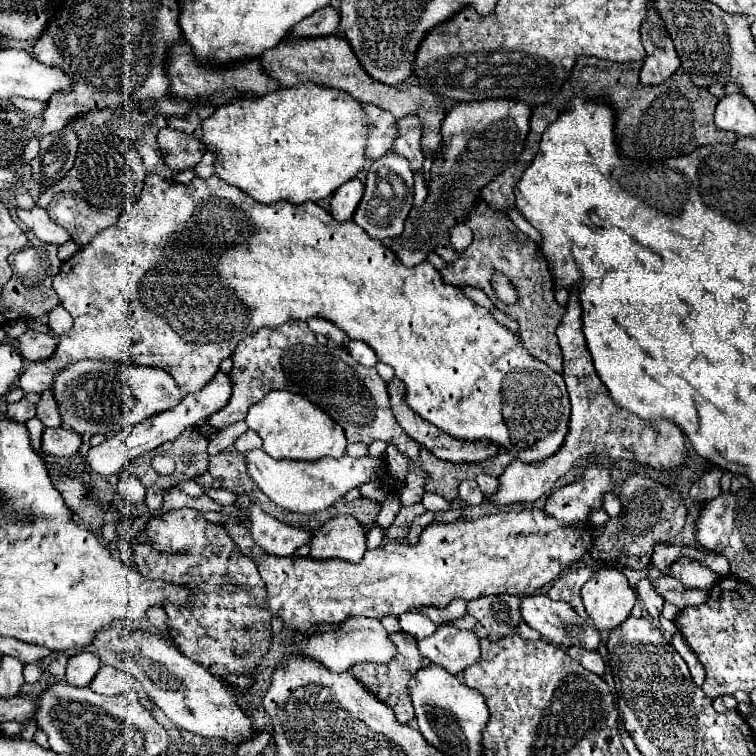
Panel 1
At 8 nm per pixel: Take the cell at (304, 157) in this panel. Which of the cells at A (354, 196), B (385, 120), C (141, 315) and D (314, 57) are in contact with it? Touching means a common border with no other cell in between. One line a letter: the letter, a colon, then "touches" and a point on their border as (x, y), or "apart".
A: touches (344, 183)
B: touches (369, 131)
C: touches (259, 201)
D: touches (325, 85)

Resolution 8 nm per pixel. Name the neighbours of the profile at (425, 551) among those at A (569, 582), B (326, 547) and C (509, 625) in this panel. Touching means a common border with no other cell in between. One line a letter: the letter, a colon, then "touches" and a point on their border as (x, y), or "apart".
A: touches (561, 574)
B: touches (339, 558)
C: touches (493, 594)

